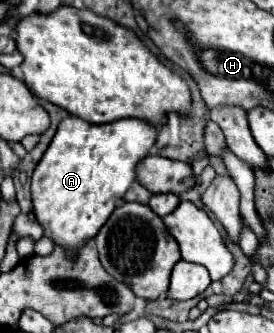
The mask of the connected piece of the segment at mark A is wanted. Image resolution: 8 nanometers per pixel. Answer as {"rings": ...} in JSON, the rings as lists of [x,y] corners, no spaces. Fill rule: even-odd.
{"rings":[[[72,114],[66,116],[58,124],[58,130],[48,150],[44,152],[42,160],[38,162],[32,174],[34,214],[36,214],[38,224],[42,224],[44,228],[44,234],[50,236],[58,246],[64,246],[70,256],[88,238],[94,238],[96,232],[112,214],[112,210],[116,208],[118,200],[122,200],[126,190],[132,186],[132,182],[136,182],[136,168],[156,146],[156,136],[158,136],[158,128],[138,118],[122,118],[118,122],[96,126],[96,124],[88,124],[86,120],[78,116],[72,116]]]}

